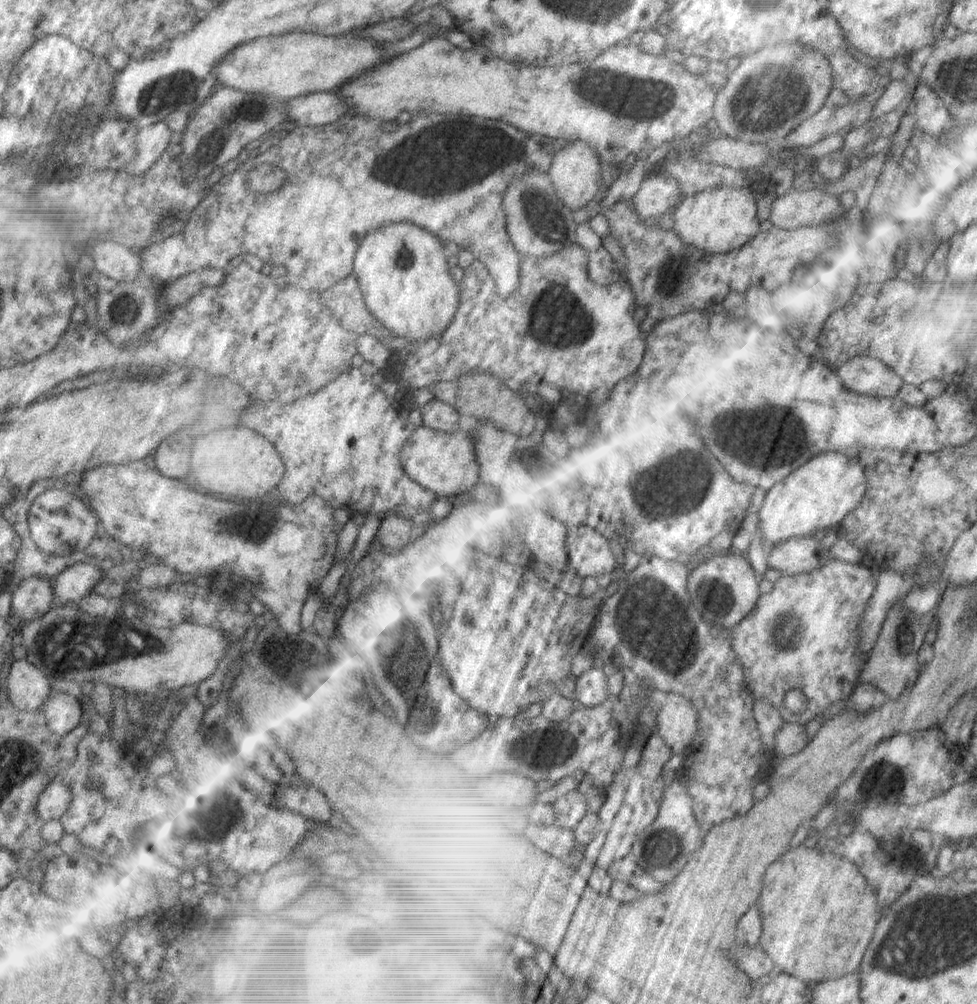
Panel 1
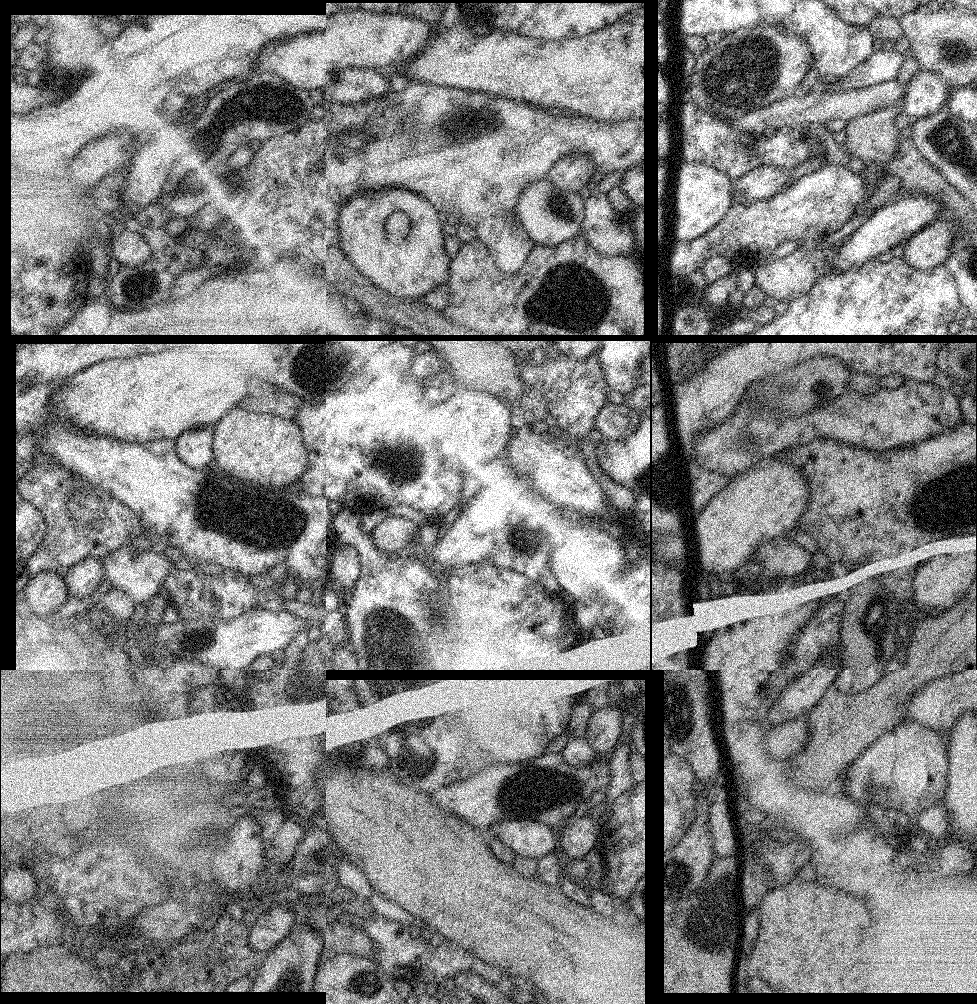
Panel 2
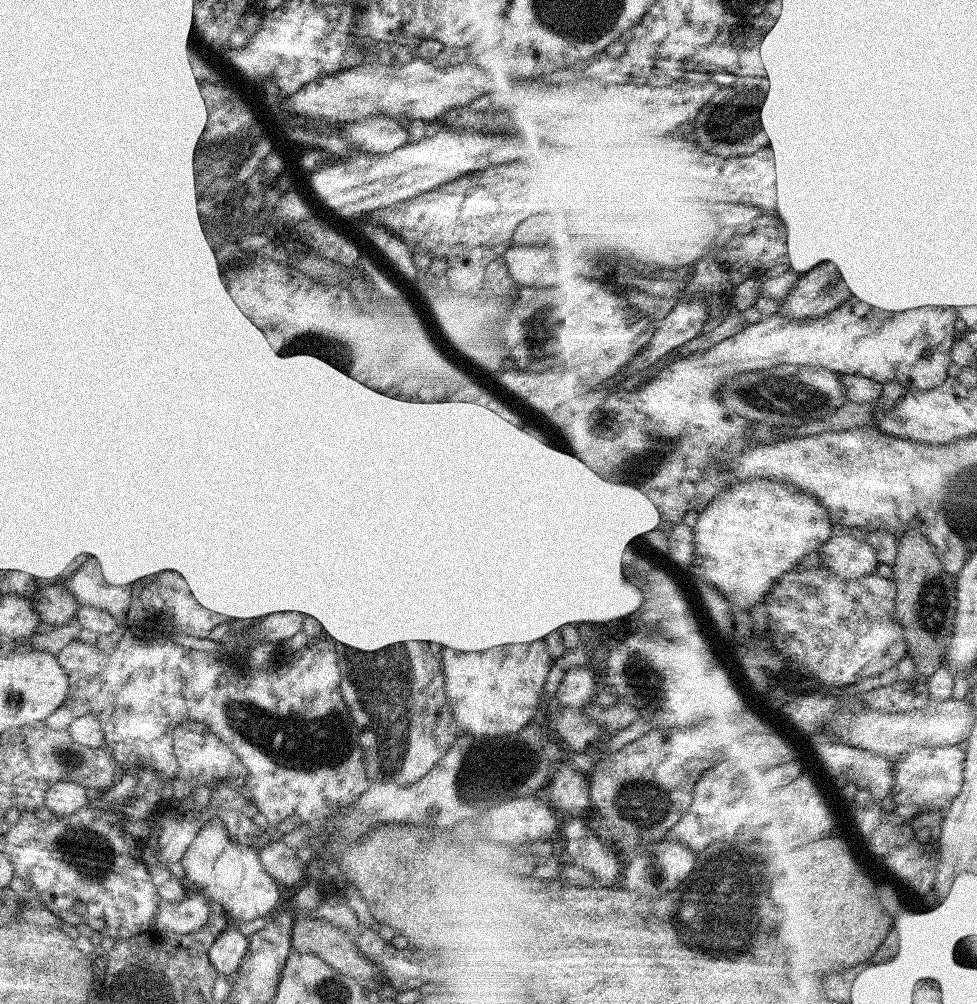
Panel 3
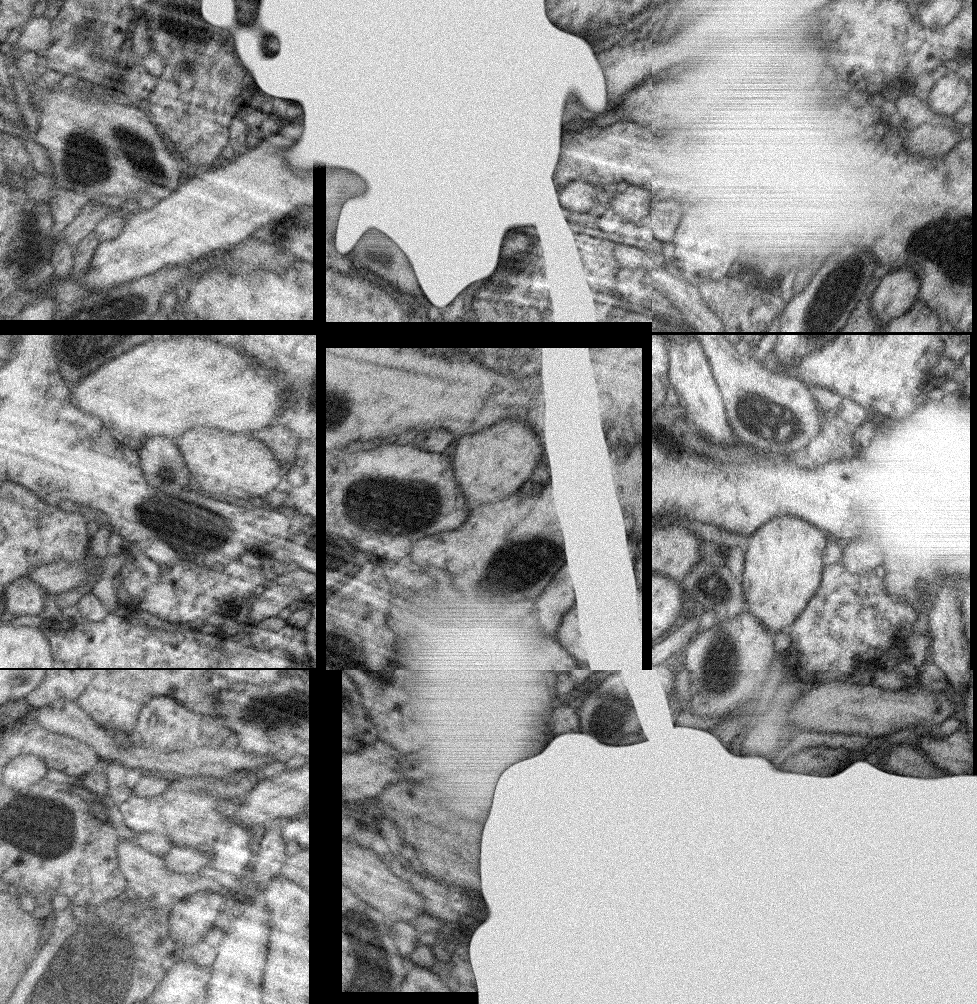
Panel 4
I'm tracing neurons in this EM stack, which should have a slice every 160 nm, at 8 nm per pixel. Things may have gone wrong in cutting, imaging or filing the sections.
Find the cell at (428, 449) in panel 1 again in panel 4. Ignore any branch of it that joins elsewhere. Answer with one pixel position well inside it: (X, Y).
(499, 460)

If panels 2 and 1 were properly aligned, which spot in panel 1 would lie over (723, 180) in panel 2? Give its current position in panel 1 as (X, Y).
(739, 211)

